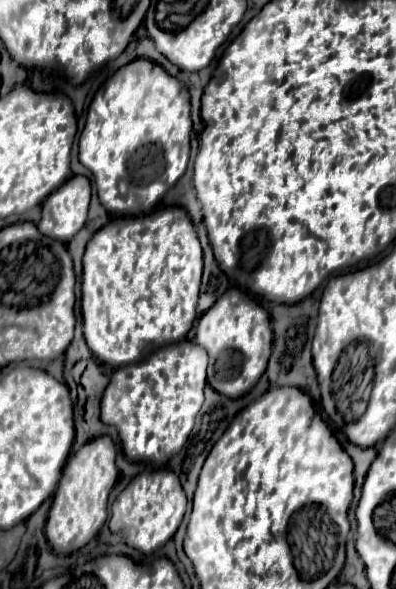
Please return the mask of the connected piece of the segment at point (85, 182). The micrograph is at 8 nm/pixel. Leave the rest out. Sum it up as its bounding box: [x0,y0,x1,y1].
[39,175,89,243]

